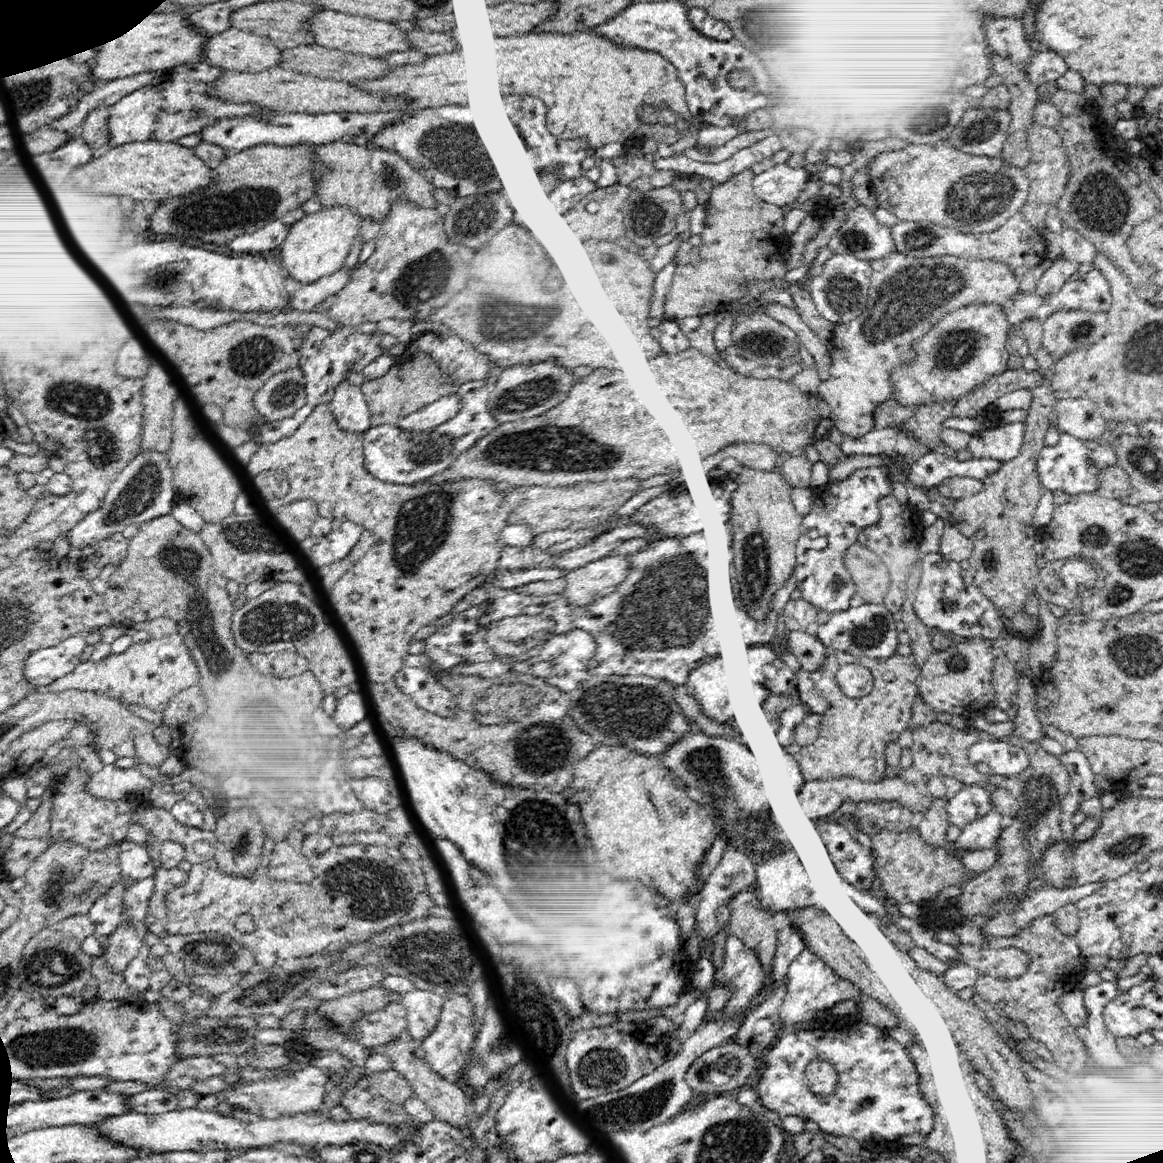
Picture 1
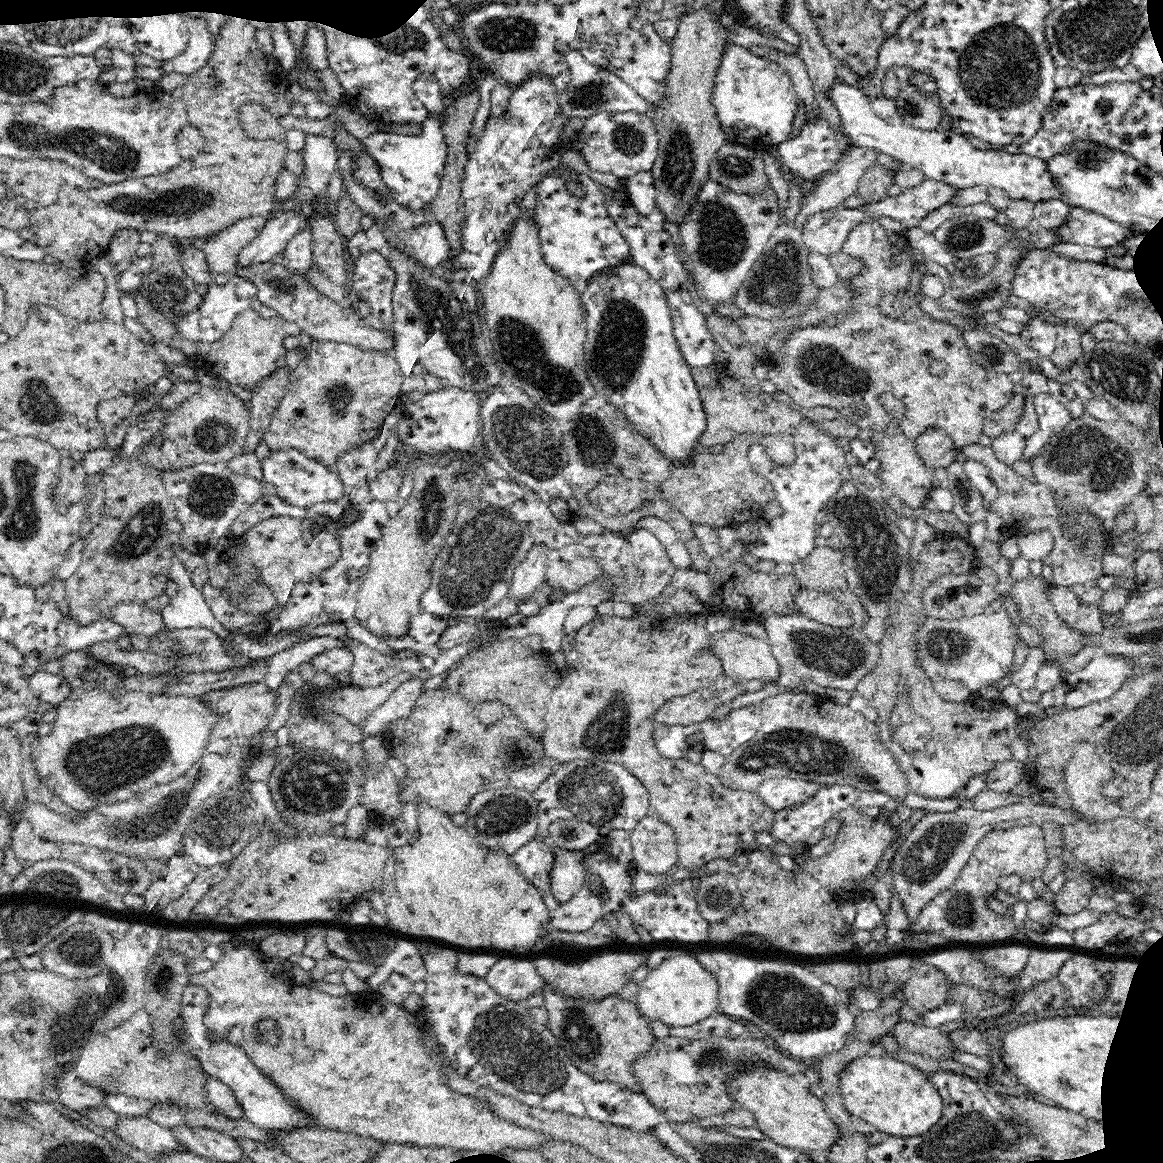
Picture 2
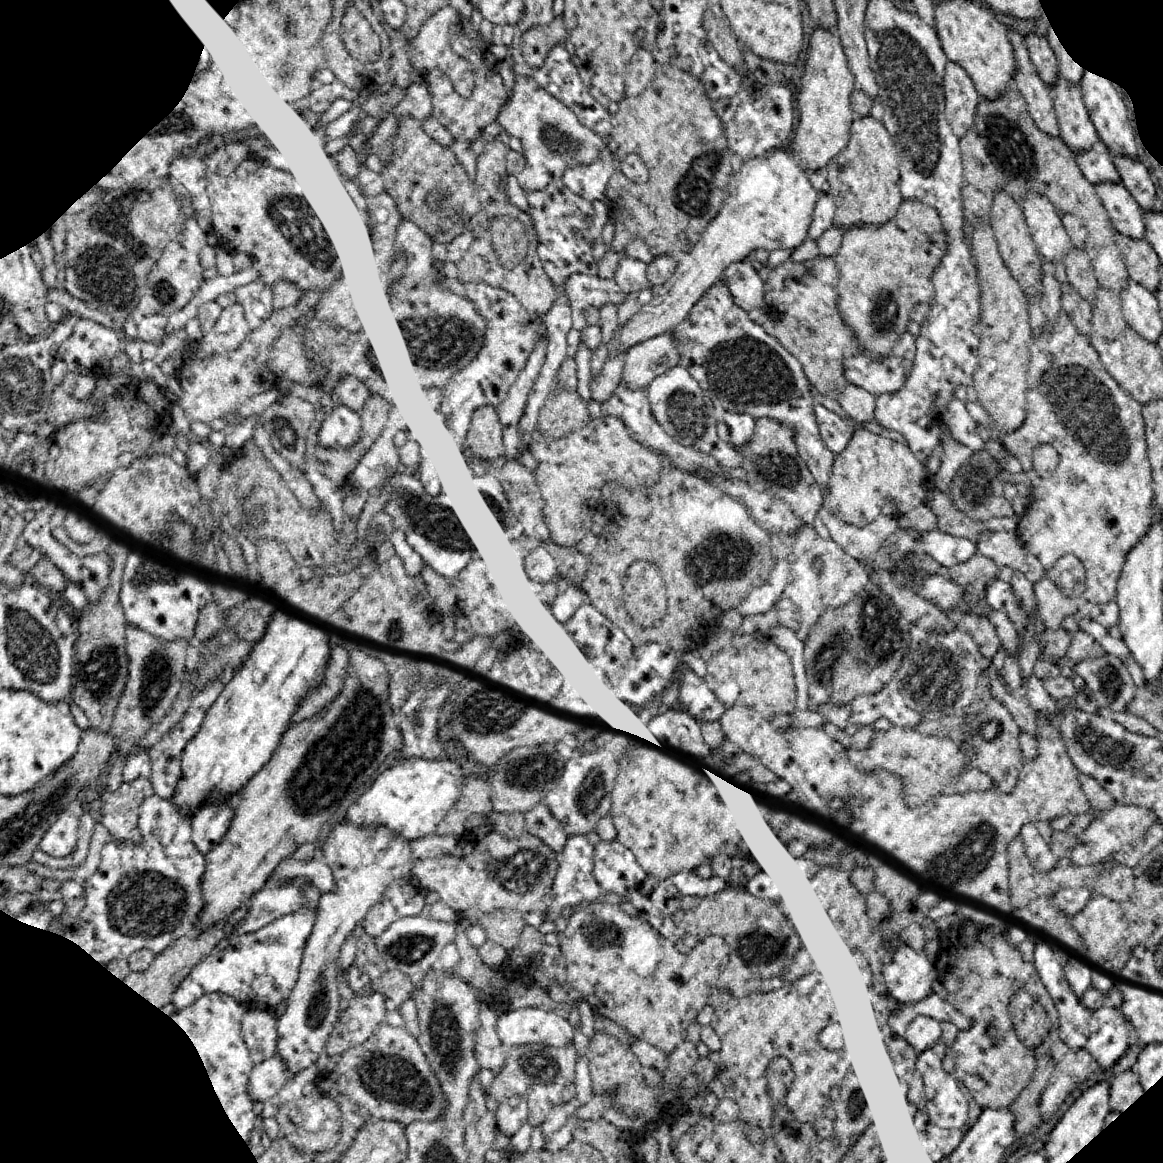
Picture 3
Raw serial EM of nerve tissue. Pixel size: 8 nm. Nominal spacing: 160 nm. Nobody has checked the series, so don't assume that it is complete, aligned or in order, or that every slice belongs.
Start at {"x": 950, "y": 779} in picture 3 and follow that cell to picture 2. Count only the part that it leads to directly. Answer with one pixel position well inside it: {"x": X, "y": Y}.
{"x": 150, "y": 826}

